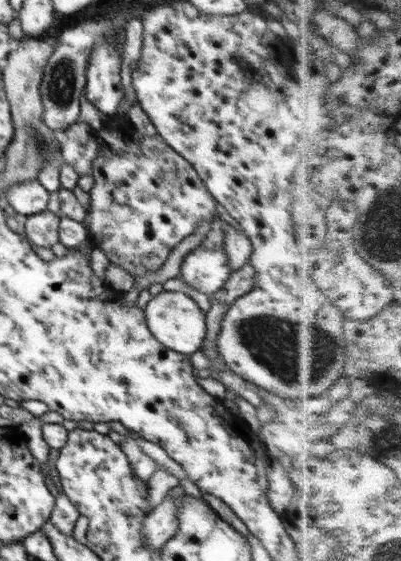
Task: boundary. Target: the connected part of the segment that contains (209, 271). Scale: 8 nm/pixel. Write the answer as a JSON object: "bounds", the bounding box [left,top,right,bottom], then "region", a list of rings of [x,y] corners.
{"bounds":[180,242,231,296],"region":[[[219,242],[215,248],[193,248],[181,265],[180,276],[193,289],[207,296],[221,290],[231,275],[229,258]]]}

